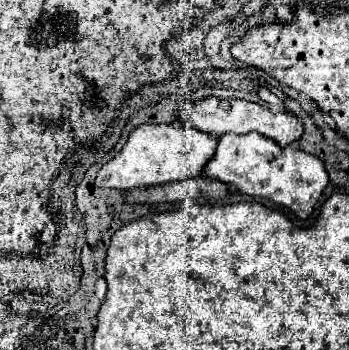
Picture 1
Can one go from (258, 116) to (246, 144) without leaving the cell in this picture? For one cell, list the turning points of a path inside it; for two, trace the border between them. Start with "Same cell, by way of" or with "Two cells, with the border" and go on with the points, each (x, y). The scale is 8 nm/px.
Two cells, with the border (218, 137), (229, 133), (242, 135), (256, 131), (267, 139), (273, 140), (280, 148), (296, 145)

